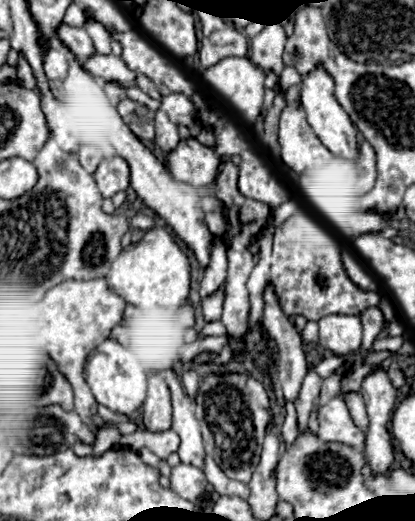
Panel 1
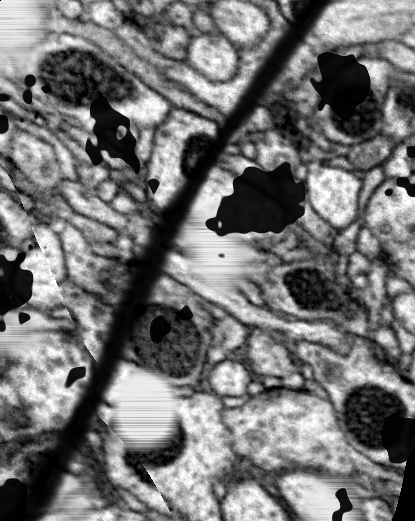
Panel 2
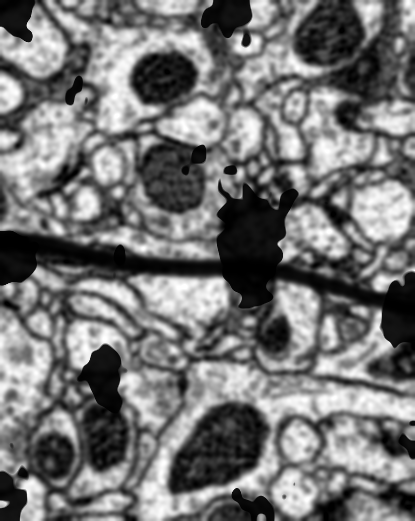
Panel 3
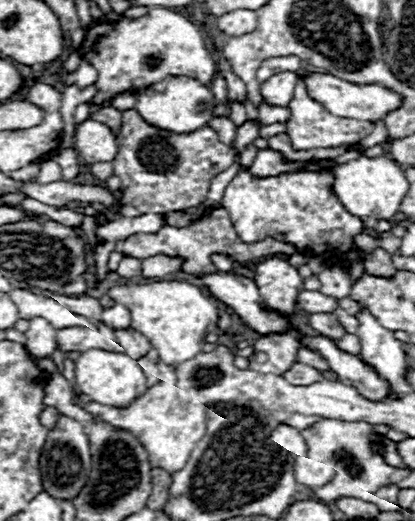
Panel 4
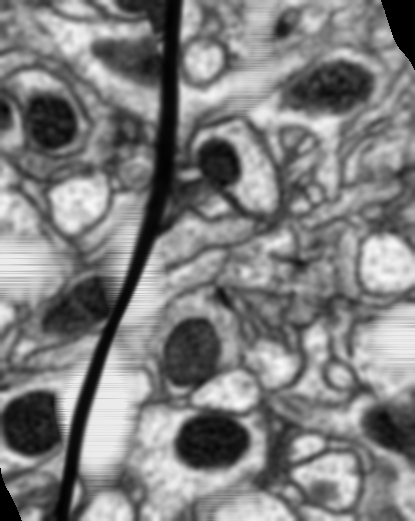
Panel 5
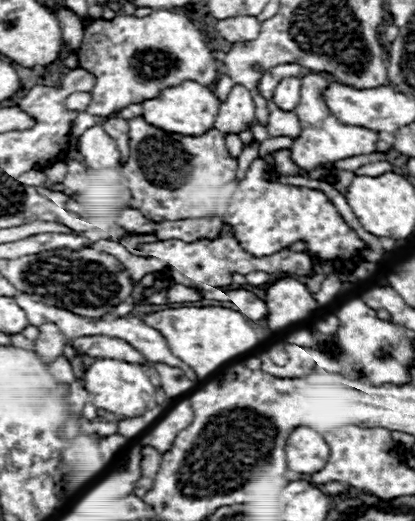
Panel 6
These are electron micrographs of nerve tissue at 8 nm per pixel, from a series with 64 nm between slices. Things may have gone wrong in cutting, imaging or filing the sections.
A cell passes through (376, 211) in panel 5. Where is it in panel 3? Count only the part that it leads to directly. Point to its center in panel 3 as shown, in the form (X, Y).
(397, 261)

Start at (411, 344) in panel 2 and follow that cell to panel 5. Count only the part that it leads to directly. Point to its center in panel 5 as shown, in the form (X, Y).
(2, 343)

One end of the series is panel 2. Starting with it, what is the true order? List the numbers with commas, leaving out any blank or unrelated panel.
2, 5, 3, 6, 4, 1

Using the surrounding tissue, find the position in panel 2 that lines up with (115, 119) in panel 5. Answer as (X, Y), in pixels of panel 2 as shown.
(290, 104)

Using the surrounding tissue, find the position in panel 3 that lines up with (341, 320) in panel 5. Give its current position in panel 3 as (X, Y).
(315, 182)

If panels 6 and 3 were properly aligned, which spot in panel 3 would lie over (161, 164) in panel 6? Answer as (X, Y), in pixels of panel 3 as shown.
(168, 180)

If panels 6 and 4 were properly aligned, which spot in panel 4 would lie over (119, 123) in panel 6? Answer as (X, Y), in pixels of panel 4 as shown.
(116, 117)

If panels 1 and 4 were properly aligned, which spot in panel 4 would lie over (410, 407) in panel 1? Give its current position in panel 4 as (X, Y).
(12, 87)

